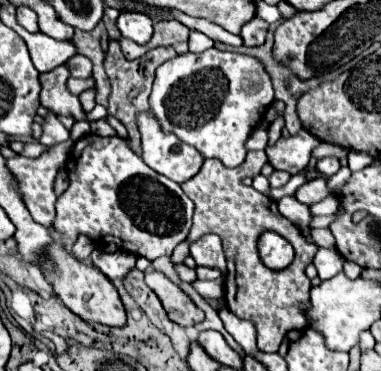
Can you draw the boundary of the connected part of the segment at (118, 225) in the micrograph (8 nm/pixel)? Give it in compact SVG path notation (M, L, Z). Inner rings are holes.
M90 133L82 136L78 142L74 142L70 154L72 156L68 156L66 162L70 186L60 198L57 198L53 224L58 234L62 234L64 246L68 250L72 248L76 238L84 234L98 244L104 246L116 244L118 250L138 254L148 260L156 260L160 256L170 256L174 246L188 236L188 230L192 226L192 212L194 212L192 200L182 192L182 188L176 182L148 168L144 160L130 150L126 140L118 138L117 135L114 138L102 138Z

